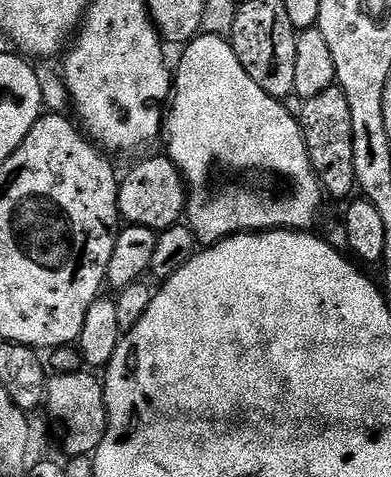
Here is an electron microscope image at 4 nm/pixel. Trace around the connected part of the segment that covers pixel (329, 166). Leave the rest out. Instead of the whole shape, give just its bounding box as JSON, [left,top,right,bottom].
[300,85,357,200]

